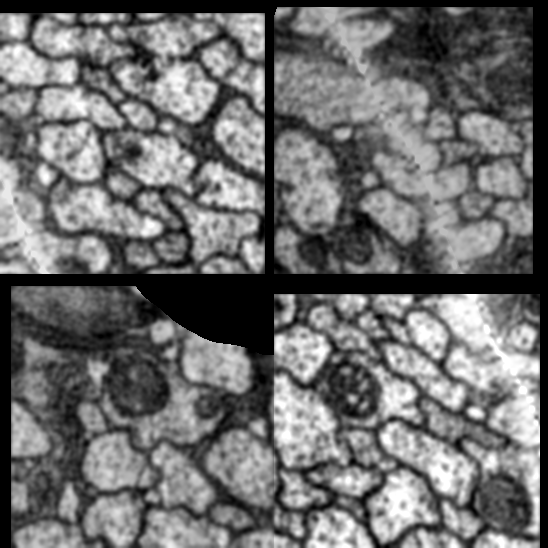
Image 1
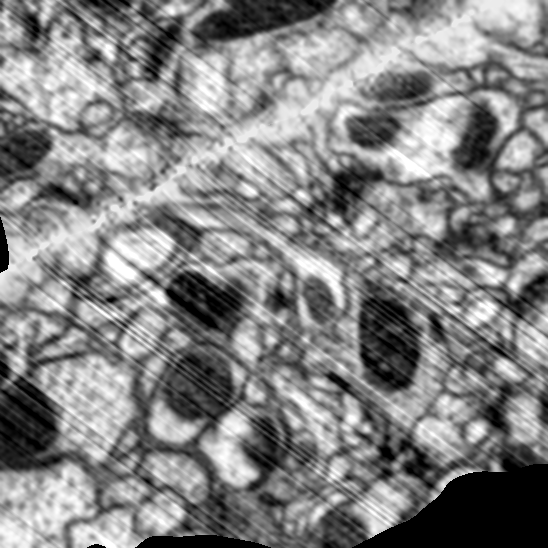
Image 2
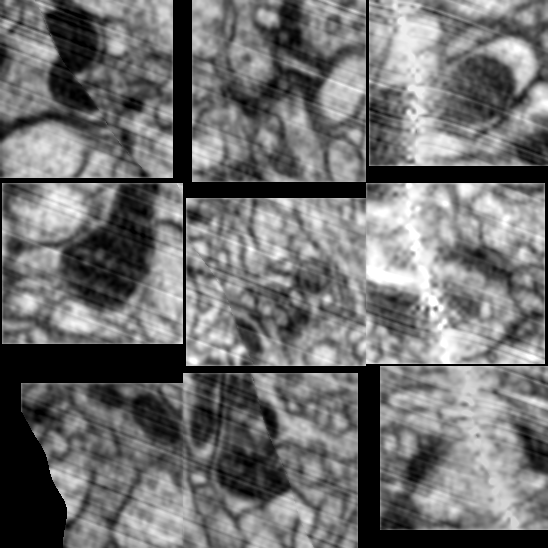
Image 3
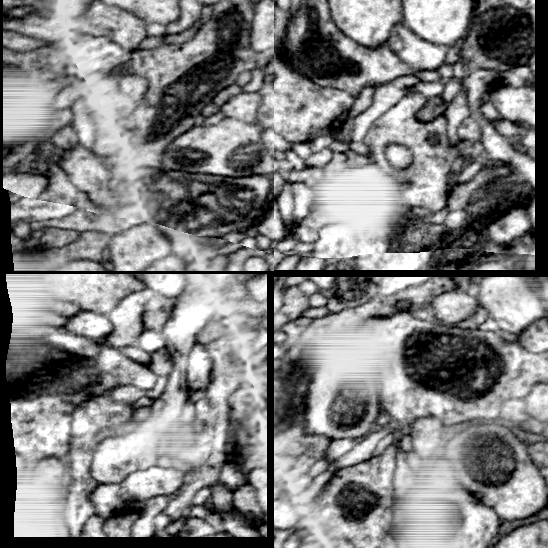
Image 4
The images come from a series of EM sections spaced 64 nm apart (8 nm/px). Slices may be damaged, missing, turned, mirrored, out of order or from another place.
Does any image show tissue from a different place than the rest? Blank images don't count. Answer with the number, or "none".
1

